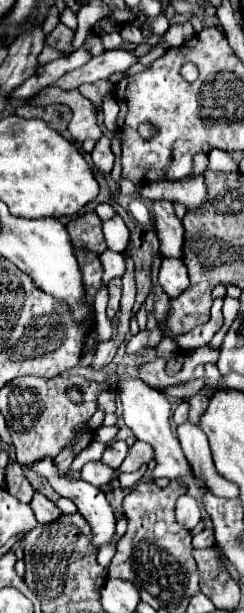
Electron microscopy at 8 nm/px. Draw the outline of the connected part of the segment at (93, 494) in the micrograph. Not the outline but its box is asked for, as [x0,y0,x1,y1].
[29,458,115,548]

